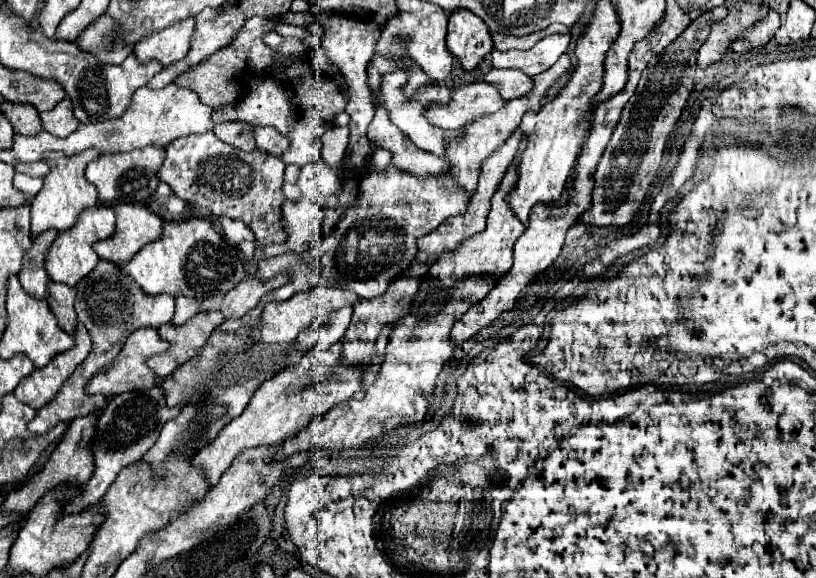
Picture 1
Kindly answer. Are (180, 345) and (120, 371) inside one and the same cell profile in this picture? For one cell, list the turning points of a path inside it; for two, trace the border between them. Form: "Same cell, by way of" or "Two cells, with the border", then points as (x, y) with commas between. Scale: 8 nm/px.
Two cells, with the border (158, 329), (159, 336), (170, 344), (170, 348), (167, 353), (157, 354), (149, 358), (147, 366), (153, 370), (159, 380)

